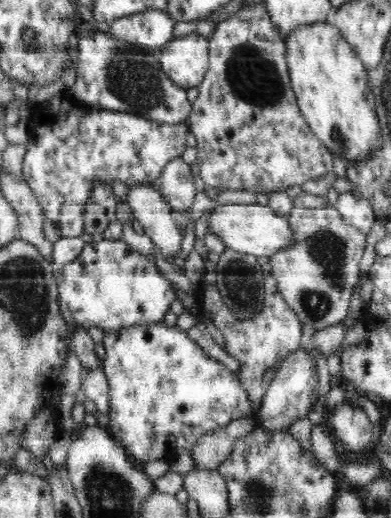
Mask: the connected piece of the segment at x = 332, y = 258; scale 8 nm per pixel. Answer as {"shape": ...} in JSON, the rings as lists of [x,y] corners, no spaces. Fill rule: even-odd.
{"shape":[[[334,206],[321,209],[294,207],[287,217],[293,230],[293,243],[269,257],[267,272],[277,280],[279,292],[299,316],[301,324],[316,330],[339,324],[349,317],[349,301],[353,294],[352,287],[359,277],[359,262],[365,249],[366,235],[353,224],[346,223]]]}

